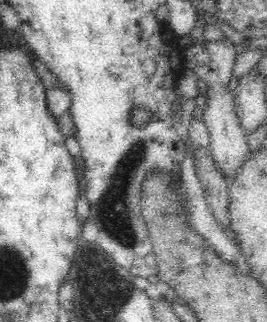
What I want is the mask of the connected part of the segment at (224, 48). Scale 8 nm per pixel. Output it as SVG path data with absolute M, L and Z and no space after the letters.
M230 40L224 42L207 42L187 45L185 47L185 67L193 70L199 79L208 83L206 106L204 107L202 121L210 133L210 152L217 170L224 179L231 181L237 175L236 171L242 166L250 152L247 138L243 128L239 126L239 118L235 114L234 94L227 90L233 61L235 61L235 45Z

